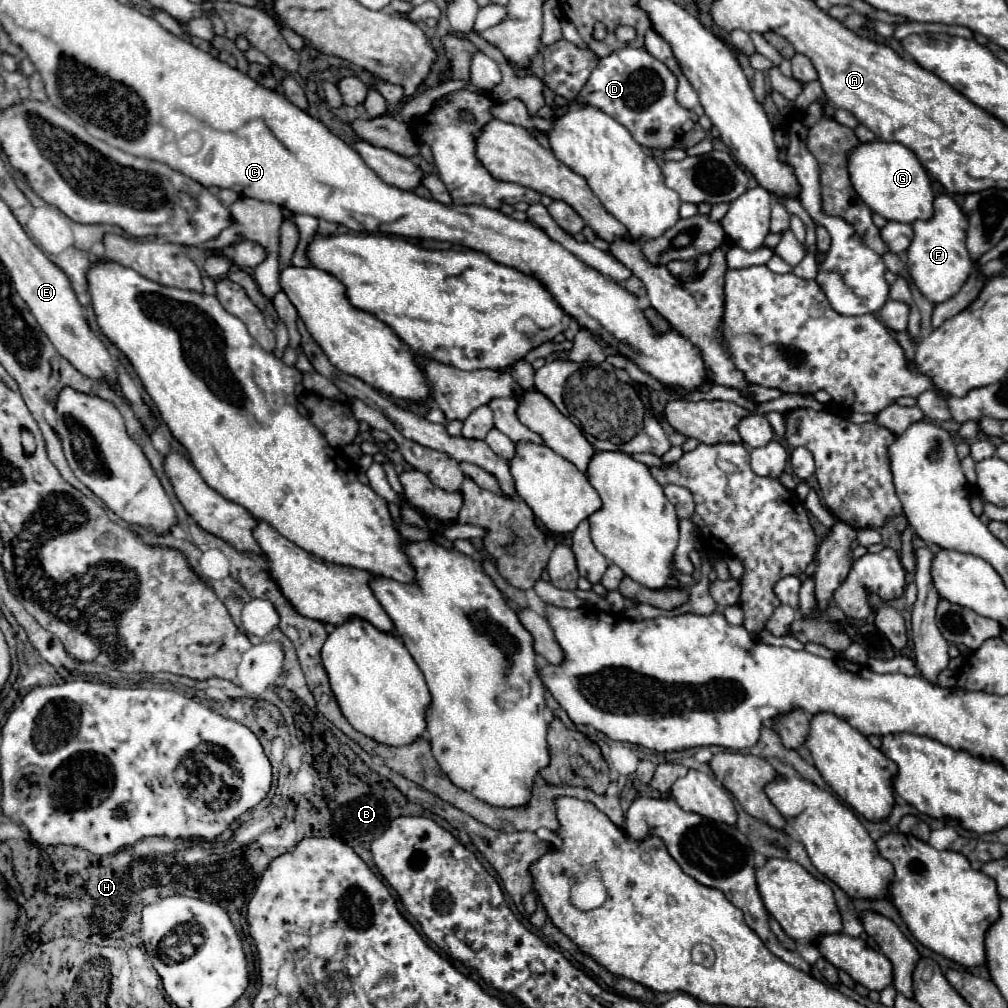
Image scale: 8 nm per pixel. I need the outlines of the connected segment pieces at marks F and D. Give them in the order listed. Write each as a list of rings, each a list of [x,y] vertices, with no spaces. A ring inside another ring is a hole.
[[[938,195],[934,201],[934,217],[928,221],[914,221],[912,227],[914,227],[914,239],[908,247],[908,273],[910,273],[912,281],[916,283],[916,287],[920,289],[920,293],[928,301],[932,301],[934,305],[944,303],[962,289],[962,285],[966,283],[970,269],[972,269],[972,259],[966,251],[966,217],[962,215],[962,209],[954,203],[952,197]]]
[[[624,47],[598,61],[588,83],[580,91],[580,101],[598,107],[618,123],[644,147],[670,149],[676,139],[694,127],[698,115],[684,109],[676,101],[678,81],[674,73],[646,49]]]

